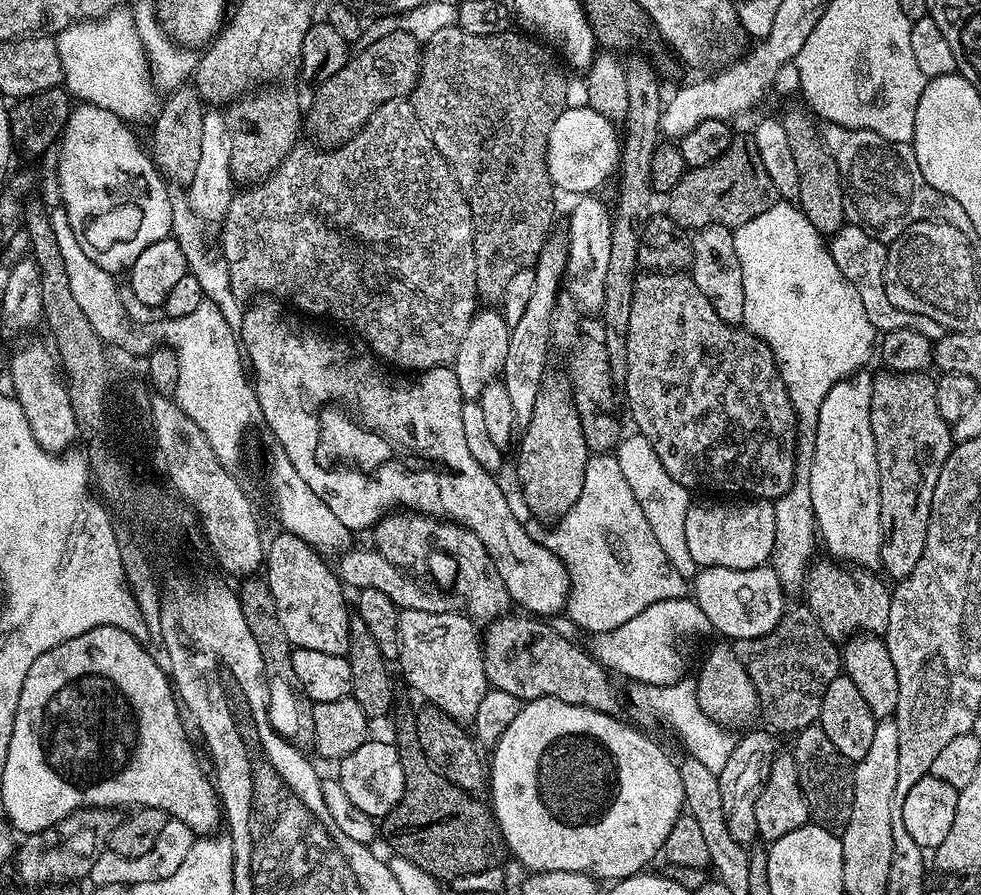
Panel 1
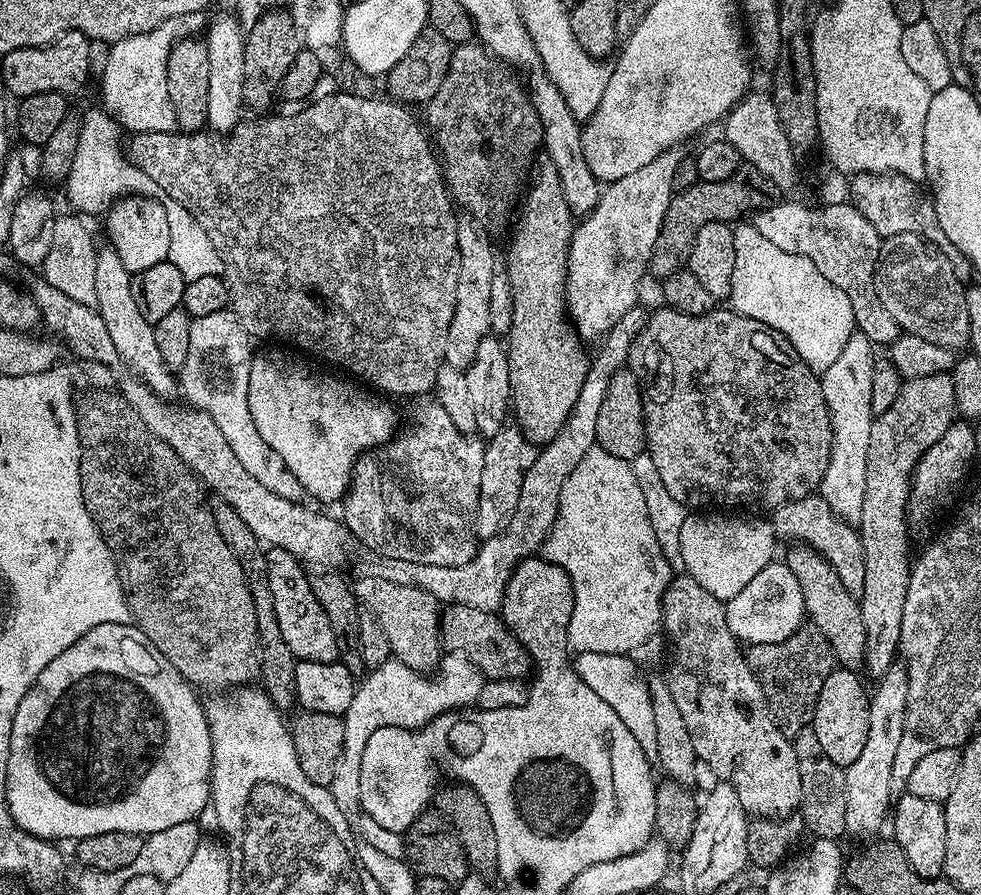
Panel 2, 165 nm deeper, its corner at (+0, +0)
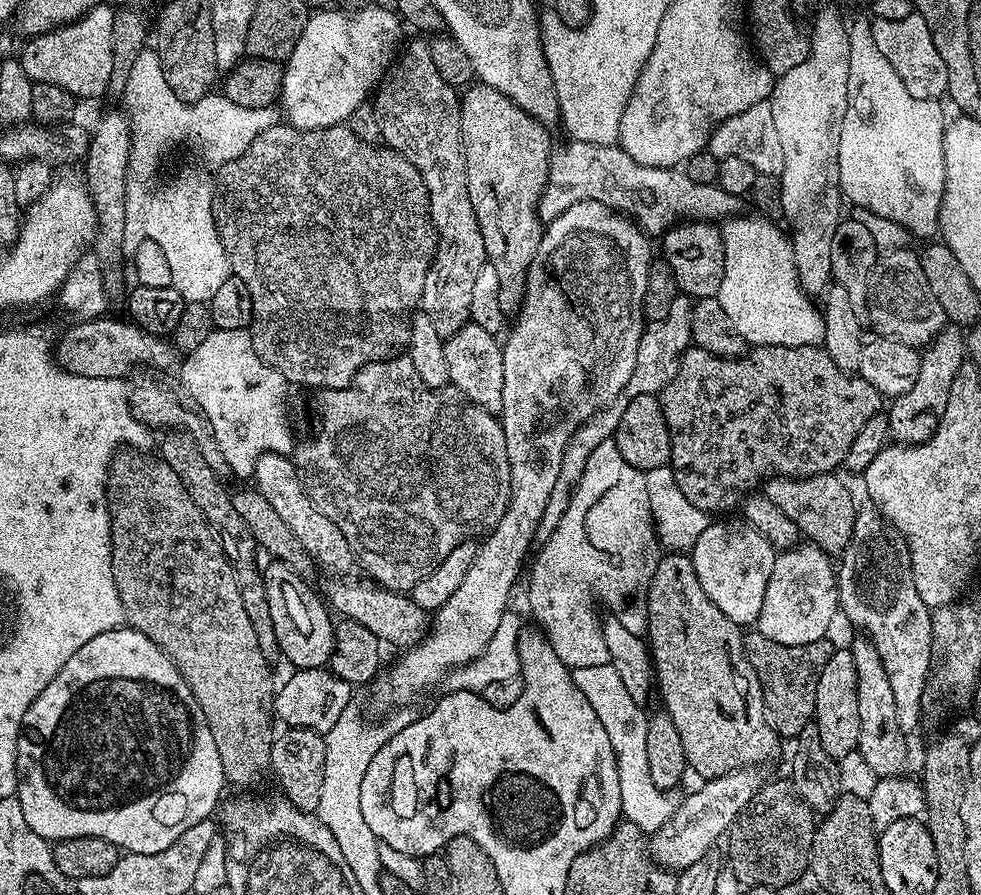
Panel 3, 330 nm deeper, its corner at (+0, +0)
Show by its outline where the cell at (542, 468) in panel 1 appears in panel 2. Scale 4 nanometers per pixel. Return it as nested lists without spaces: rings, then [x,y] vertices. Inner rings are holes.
[[[546,158],[541,159],[540,169],[536,173],[533,171],[532,185],[528,188],[528,193],[524,196],[524,201],[519,201],[518,212],[520,208],[520,217],[516,220],[516,229],[512,232],[512,241],[508,244],[508,269],[506,275],[510,282],[510,294],[512,295],[512,313],[510,314],[510,330],[506,337],[506,351],[508,354],[508,365],[510,366],[510,390],[512,399],[510,401],[511,411],[514,413],[514,423],[519,426],[521,434],[533,446],[543,446],[549,444],[556,437],[558,430],[572,416],[574,402],[578,402],[578,394],[586,382],[586,374],[590,367],[590,356],[584,353],[585,345],[579,336],[575,335],[566,319],[566,305],[564,302],[564,287],[566,286],[566,274],[568,273],[568,247],[572,241],[572,230],[574,227],[574,213],[566,202],[566,194],[562,194],[562,182],[558,178],[558,170],[554,170],[554,162]]]

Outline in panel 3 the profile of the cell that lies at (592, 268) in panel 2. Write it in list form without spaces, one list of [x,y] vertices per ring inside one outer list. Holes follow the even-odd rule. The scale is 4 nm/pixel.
[[[583,200],[577,204],[572,204],[558,218],[554,218],[547,225],[544,237],[540,240],[538,250],[534,254],[534,262],[530,262],[528,273],[526,274],[526,286],[524,287],[524,300],[518,305],[520,312],[516,316],[516,325],[507,329],[506,335],[502,340],[502,410],[498,414],[500,425],[506,434],[506,454],[510,458],[510,502],[506,506],[506,514],[496,523],[495,528],[491,529],[490,534],[483,537],[484,545],[481,543],[476,550],[474,562],[470,562],[470,570],[466,570],[466,578],[462,578],[462,586],[446,598],[446,602],[441,608],[436,609],[430,620],[430,627],[424,634],[423,640],[411,645],[407,650],[399,653],[400,657],[392,665],[385,667],[377,675],[371,690],[375,696],[374,700],[378,707],[391,709],[393,706],[403,705],[408,702],[415,692],[424,692],[427,688],[432,688],[436,683],[443,681],[448,673],[460,668],[464,664],[469,664],[474,658],[481,656],[490,646],[490,638],[494,638],[494,630],[498,630],[498,622],[502,622],[504,613],[509,611],[508,595],[512,592],[512,587],[516,584],[516,575],[520,572],[520,563],[524,560],[524,555],[528,552],[528,547],[532,544],[532,539],[540,532],[540,521],[544,518],[546,502],[550,502],[550,494],[554,490],[554,482],[558,482],[558,470],[562,466],[562,458],[570,438],[576,431],[596,413],[599,408],[605,408],[611,400],[626,386],[630,380],[630,374],[634,374],[634,362],[638,358],[638,346],[640,339],[644,337],[646,321],[644,319],[644,295],[646,294],[646,282],[648,281],[648,270],[653,263],[652,248],[649,237],[629,217],[617,214],[605,204],[599,204],[593,200]]]

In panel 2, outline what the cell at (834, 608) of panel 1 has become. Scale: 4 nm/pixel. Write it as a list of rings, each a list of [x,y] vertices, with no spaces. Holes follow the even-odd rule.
[[[813,494],[801,500],[791,500],[785,504],[779,504],[778,507],[771,509],[770,523],[781,541],[809,544],[814,550],[818,550],[818,554],[822,554],[822,558],[826,558],[826,562],[830,562],[830,566],[834,566],[834,574],[838,574],[838,578],[842,578],[842,586],[846,586],[846,590],[850,590],[854,594],[863,593],[866,582],[866,558],[862,554],[860,533],[849,521],[834,514],[834,510],[830,510],[830,506],[821,495]]]

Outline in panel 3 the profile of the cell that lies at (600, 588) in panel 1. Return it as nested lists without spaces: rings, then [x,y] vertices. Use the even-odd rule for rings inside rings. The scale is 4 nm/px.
[[[615,439],[602,442],[602,446],[598,446],[598,450],[590,454],[586,468],[582,470],[582,478],[572,489],[570,506],[566,506],[562,522],[558,522],[554,534],[543,541],[545,544],[541,546],[540,553],[532,564],[528,600],[532,603],[533,614],[536,615],[535,623],[554,654],[558,654],[558,658],[569,670],[609,663],[602,624],[598,616],[596,620],[596,612],[592,609],[592,592],[602,603],[609,604],[613,613],[620,614],[631,602],[632,596],[639,592],[641,595],[648,581],[652,579],[661,546],[656,539],[649,502],[644,473],[630,466],[630,462],[626,462],[622,454],[618,454]]]

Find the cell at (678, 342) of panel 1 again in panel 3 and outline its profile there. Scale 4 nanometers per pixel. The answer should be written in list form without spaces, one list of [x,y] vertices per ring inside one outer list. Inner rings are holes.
[[[804,344],[800,348],[787,348],[786,346],[756,346],[747,354],[739,358],[725,358],[715,356],[706,350],[692,346],[680,357],[680,369],[676,377],[668,384],[658,396],[662,406],[662,414],[666,418],[666,426],[670,434],[670,446],[672,447],[672,459],[670,467],[674,474],[674,482],[678,482],[678,490],[698,506],[698,510],[709,514],[728,514],[732,507],[739,505],[746,494],[759,489],[761,485],[772,479],[773,476],[794,476],[803,478],[806,476],[823,476],[837,471],[844,463],[850,446],[854,446],[854,438],[862,434],[862,426],[870,422],[870,418],[881,415],[881,394],[863,380],[860,375],[851,371],[841,371],[830,354],[823,347],[814,344]]]

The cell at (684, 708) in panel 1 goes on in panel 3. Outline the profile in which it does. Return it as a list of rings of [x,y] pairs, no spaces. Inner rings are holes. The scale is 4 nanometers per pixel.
[[[612,663],[602,666],[582,666],[571,669],[572,681],[578,690],[594,706],[594,714],[598,714],[598,722],[602,722],[606,730],[606,738],[610,738],[610,746],[616,759],[618,770],[618,786],[620,787],[620,811],[623,819],[634,822],[645,834],[651,834],[658,829],[658,794],[662,791],[654,786],[650,778],[650,766],[646,758],[646,726],[648,716],[645,709],[630,693],[622,678],[618,678],[618,670],[614,670]]]

